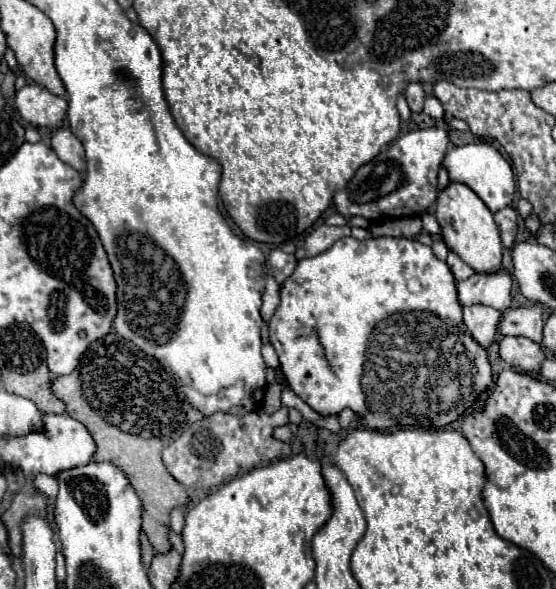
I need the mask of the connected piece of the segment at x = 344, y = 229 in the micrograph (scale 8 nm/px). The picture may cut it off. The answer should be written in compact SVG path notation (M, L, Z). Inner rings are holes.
M316 226L308 236L304 246L296 252L296 260L300 258L312 258L316 254L322 254L324 250L328 250L328 246L332 246L336 240L344 238L344 236L352 236L358 240L366 240L368 236L372 236L368 230L364 228L348 228L348 226Z

